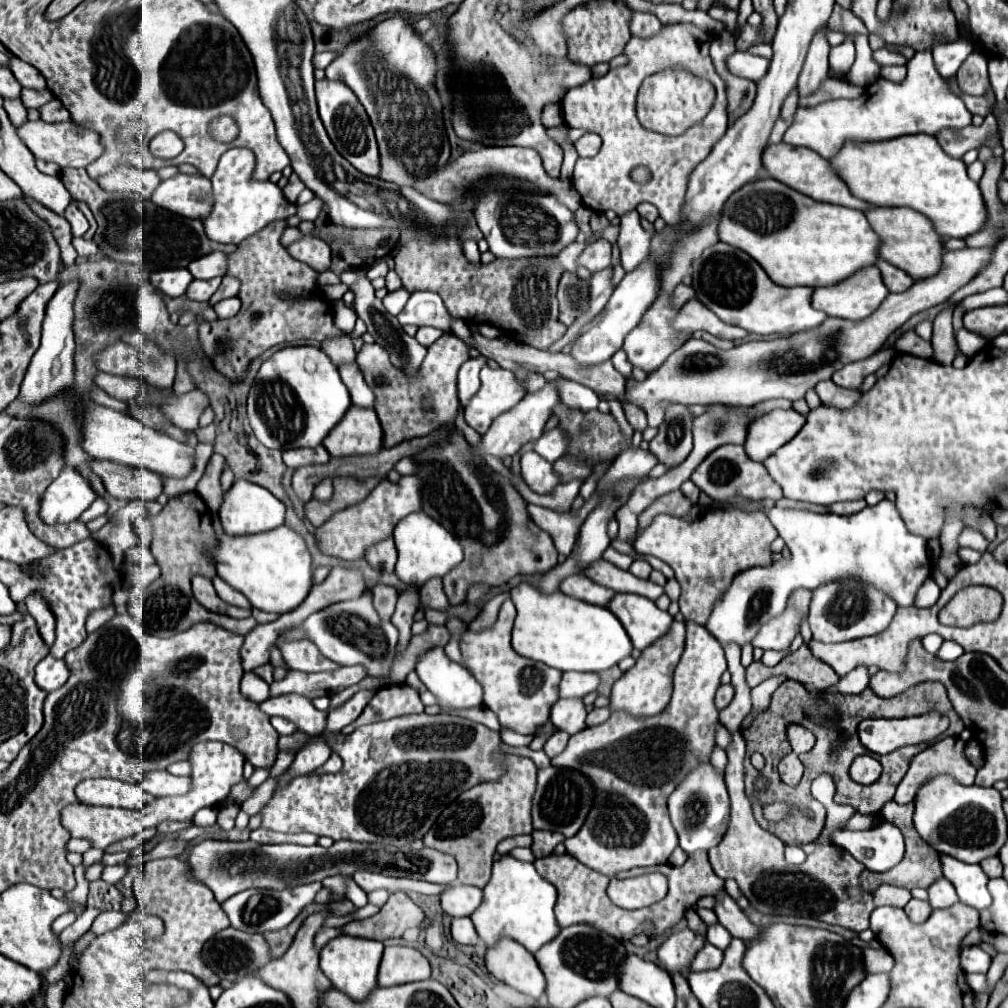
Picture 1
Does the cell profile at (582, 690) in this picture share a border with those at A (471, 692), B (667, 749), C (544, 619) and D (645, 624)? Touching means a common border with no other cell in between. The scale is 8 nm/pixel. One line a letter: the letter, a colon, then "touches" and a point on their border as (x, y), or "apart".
A: apart
B: apart
C: touches (580, 671)
D: apart

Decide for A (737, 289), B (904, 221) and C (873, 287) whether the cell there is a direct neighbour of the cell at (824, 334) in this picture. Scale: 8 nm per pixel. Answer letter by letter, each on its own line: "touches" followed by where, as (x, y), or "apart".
A: touches (810, 328)
B: touches (938, 272)
C: touches (860, 319)

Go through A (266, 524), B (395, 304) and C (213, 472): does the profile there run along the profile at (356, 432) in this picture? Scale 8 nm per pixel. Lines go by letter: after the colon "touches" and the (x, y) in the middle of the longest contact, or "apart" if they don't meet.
A: apart
B: apart
C: apart

